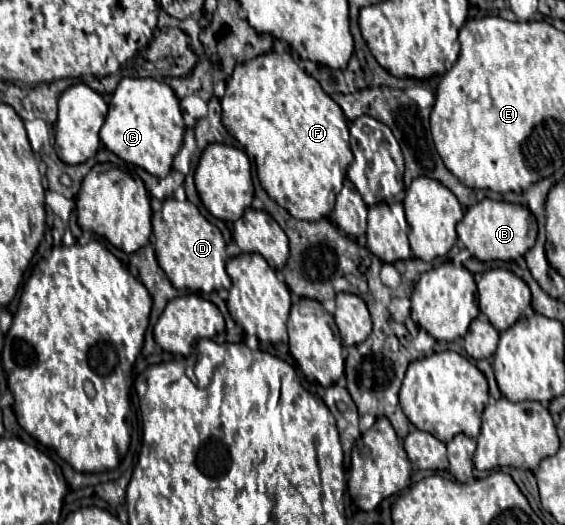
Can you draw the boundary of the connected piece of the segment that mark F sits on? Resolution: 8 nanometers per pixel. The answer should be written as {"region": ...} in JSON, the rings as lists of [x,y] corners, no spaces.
{"region":[[[288,48],[282,54],[270,52],[250,60],[248,64],[238,64],[226,84],[226,94],[220,104],[222,124],[240,142],[244,152],[254,158],[258,180],[268,196],[298,220],[328,218],[334,210],[334,198],[342,190],[346,170],[354,158],[349,144],[349,127],[340,106],[298,66]]]}

